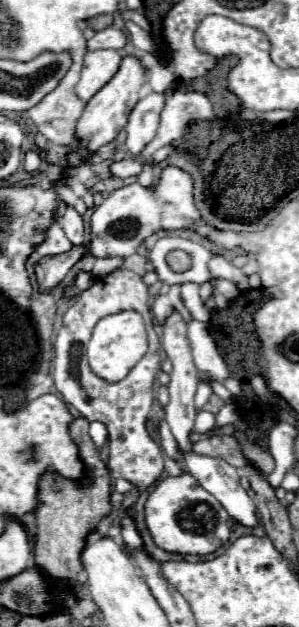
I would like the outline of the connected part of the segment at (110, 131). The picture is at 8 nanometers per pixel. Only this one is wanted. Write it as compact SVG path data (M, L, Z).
M126 55L120 63L118 73L86 103L86 109L78 121L76 133L80 139L78 149L70 155L72 163L80 163L82 157L92 155L94 151L98 151L102 145L110 143L124 127L128 121L128 115L132 111L132 107L138 103L138 95L140 95L140 87L144 85L146 79L146 67L140 63L138 57L134 55Z

